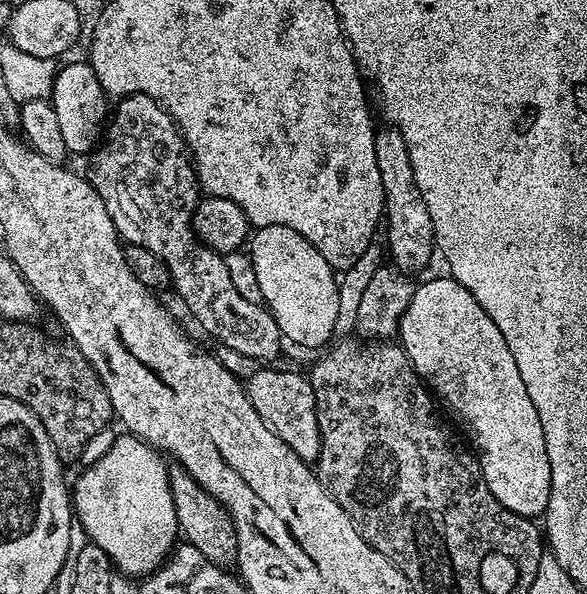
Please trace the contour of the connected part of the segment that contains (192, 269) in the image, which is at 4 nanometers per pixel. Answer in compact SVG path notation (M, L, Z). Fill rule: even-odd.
M123 95L117 103L118 108L115 111L113 108L108 123L108 134L93 156L92 174L93 185L98 190L98 196L106 203L114 228L126 243L135 243L148 249L148 253L156 253L156 257L168 265L173 290L178 290L179 297L186 302L195 321L214 341L228 345L228 349L236 349L236 353L244 353L244 357L249 359L272 361L268 359L276 358L284 346L282 330L262 303L253 303L240 297L240 293L232 286L232 277L228 277L225 258L210 247L205 247L194 234L192 224L200 198L200 184L190 148L178 130L177 123L157 101L147 95Z

